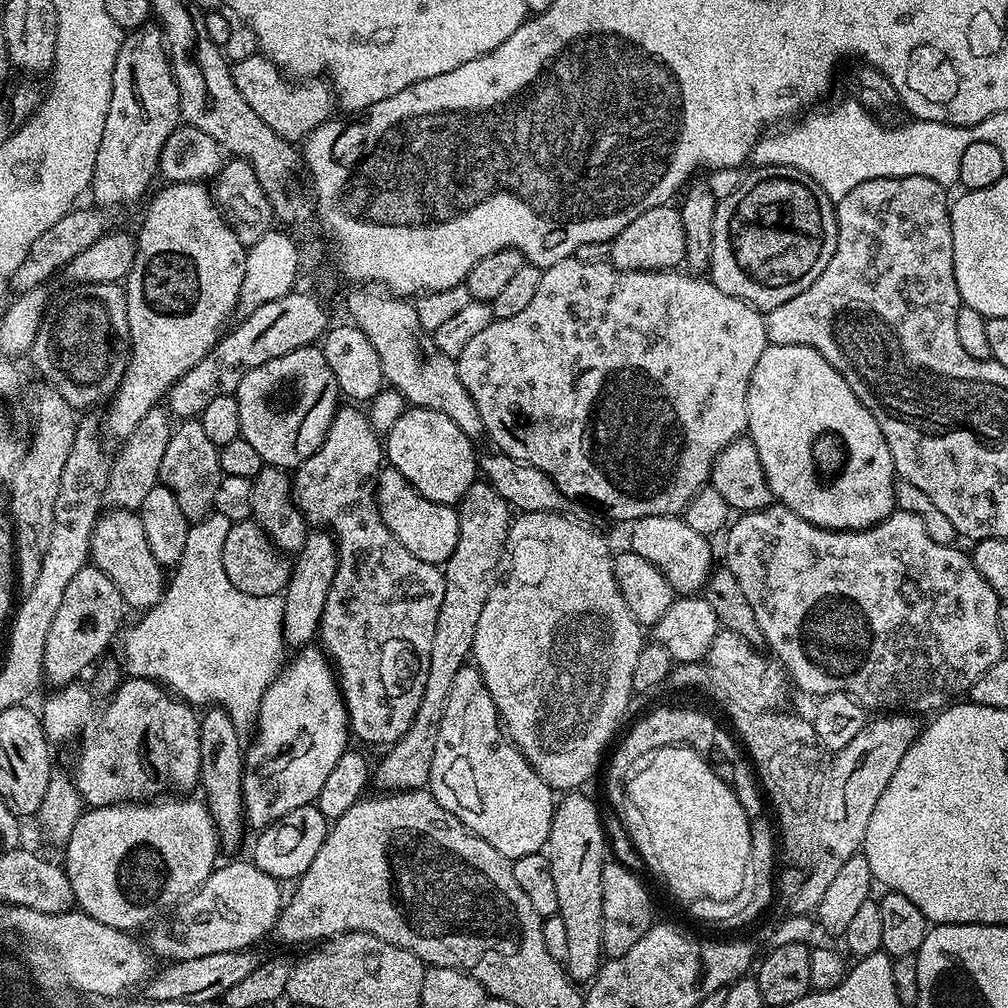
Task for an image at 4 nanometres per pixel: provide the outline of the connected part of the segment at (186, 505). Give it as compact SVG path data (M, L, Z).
M181 419L172 429L170 442L166 442L166 455L160 467L160 483L171 490L174 498L178 498L178 506L189 522L200 520L213 511L214 494L218 491L221 475L220 449L202 431L199 419Z

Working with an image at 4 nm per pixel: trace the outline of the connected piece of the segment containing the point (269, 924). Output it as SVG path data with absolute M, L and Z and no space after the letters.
M248 858L223 864L213 868L197 892L171 909L170 915L164 918L169 920L161 919L147 929L147 947L157 957L165 956L163 959L171 962L203 958L206 954L237 952L243 948L251 949L263 936L271 933L282 907L281 881L263 872Z

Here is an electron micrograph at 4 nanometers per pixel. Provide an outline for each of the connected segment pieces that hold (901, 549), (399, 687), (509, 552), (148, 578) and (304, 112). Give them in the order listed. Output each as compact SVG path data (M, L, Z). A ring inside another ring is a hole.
M773 502L767 508L757 512L739 513L729 523L724 540L723 563L738 578L738 586L742 586L742 594L750 601L750 610L754 610L754 618L758 618L758 626L763 643L772 647L771 655L782 665L785 673L790 677L791 683L796 684L804 692L809 692L812 698L819 698L826 694L850 694L865 709L880 708L876 710L903 710L908 714L935 714L959 701L1005 655L1002 646L1002 634L998 630L998 610L1001 599L978 574L971 555L963 552L960 546L939 544L926 534L922 526L922 518L914 518L914 514L893 510L886 519L878 522L872 528L863 528L857 532L835 532L829 528L819 528L806 518L798 518L794 510L785 508L779 502Z
M345 406L337 407L335 416L332 417L330 422L330 430L326 434L326 438L322 442L322 446L314 454L310 454L310 458L306 458L306 462L302 462L299 468L295 469L294 475L291 477L292 481L292 496L296 500L296 506L300 509L300 513L303 514L304 519L308 521L309 525L319 526L321 529L327 530L332 533L336 541L336 553L338 554L338 564L336 566L336 573L334 574L334 582L330 586L330 590L326 594L326 606L324 607L324 613L320 619L320 630L318 633L319 643L322 645L335 673L336 679L340 681L340 693L344 699L344 705L348 711L348 727L351 735L356 736L360 740L365 740L368 744L384 744L383 746L391 746L397 744L402 738L402 734L406 734L406 730L410 730L410 722L414 722L414 714L418 714L418 702L422 702L422 690L426 690L426 674L430 670L430 649L434 642L434 625L438 622L438 610L442 610L442 594L444 593L444 574L443 571L437 565L430 562L422 562L422 558L414 558L414 554L410 554L410 550L406 550L406 546L402 546L402 542L398 542L398 538L394 538L394 534L390 534L390 530L386 530L386 522L382 522L382 514L378 510L376 505L376 475L382 467L382 440L378 435L375 428L372 426L371 419L367 415L364 416L359 412L359 407L348 406L352 408L344 408Z
M525 512L513 519L512 527L508 529L504 553L500 555L498 575L486 598L486 606L482 606L482 615L478 617L478 631L474 633L474 646L470 656L486 682L486 690L490 690L490 698L494 698L494 706L498 710L501 725L508 739L515 744L517 750L528 759L530 766L534 766L537 774L553 790L583 789L585 787L583 784L599 768L601 771L602 761L614 737L621 731L620 723L628 712L628 703L634 699L632 690L634 665L638 663L638 654L642 654L646 643L644 632L645 629L634 618L634 614L630 614L630 606L626 606L626 598L622 598L618 590L618 582L614 578L613 549L608 549L607 542L594 529L571 520L568 514L558 512Z
M127 508L108 510L97 519L92 531L90 560L95 567L102 570L102 574L106 574L106 578L110 578L110 582L114 582L114 586L118 586L118 594L122 594L125 605L129 609L147 610L153 608L163 598L166 587L166 572L158 562L158 558L154 558L153 552L150 551L150 546L146 542L146 530L142 530L142 522L135 511Z
M263 54L233 63L231 69L234 86L238 86L238 90L246 98L246 102L250 102L250 110L254 110L254 114L258 114L258 118L262 118L262 122L266 122L266 126L270 126L270 130L274 130L282 138L293 142L303 141L315 128L333 119L334 93L327 79L308 78L303 82L293 82Z

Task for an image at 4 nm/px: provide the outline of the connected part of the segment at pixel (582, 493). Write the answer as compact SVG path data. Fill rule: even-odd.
M579 255L568 256L562 262L554 262L554 266L543 269L542 282L538 282L538 290L534 293L534 298L520 313L513 314L510 318L492 320L490 326L486 326L486 330L478 330L478 334L474 334L474 338L470 338L470 343L463 348L462 354L455 357L458 378L462 378L462 386L466 386L466 390L470 390L470 398L474 398L474 406L478 406L478 414L482 414L482 422L484 423L484 431L487 439L492 439L496 443L493 445L499 451L505 452L510 458L520 460L524 464L529 464L538 470L542 470L542 474L546 474L557 484L558 490L561 491L561 494L569 502L581 500L584 504L593 504L594 507L601 508L610 519L625 520L625 522L641 520L647 516L675 516L683 513L684 508L694 498L694 494L698 494L700 489L709 483L717 454L726 446L730 446L730 442L734 442L740 436L745 435L748 427L746 398L748 397L750 378L754 374L754 366L758 366L758 358L762 358L762 354L768 349L769 345L766 326L764 325L765 317L762 315L761 309L753 308L746 301L734 298L730 294L722 294L722 290L718 290L718 286L714 286L711 279L701 278L699 275L689 274L684 270L639 272L638 270L615 268L611 262L604 261L603 264L600 260L580 259L581 257Z

